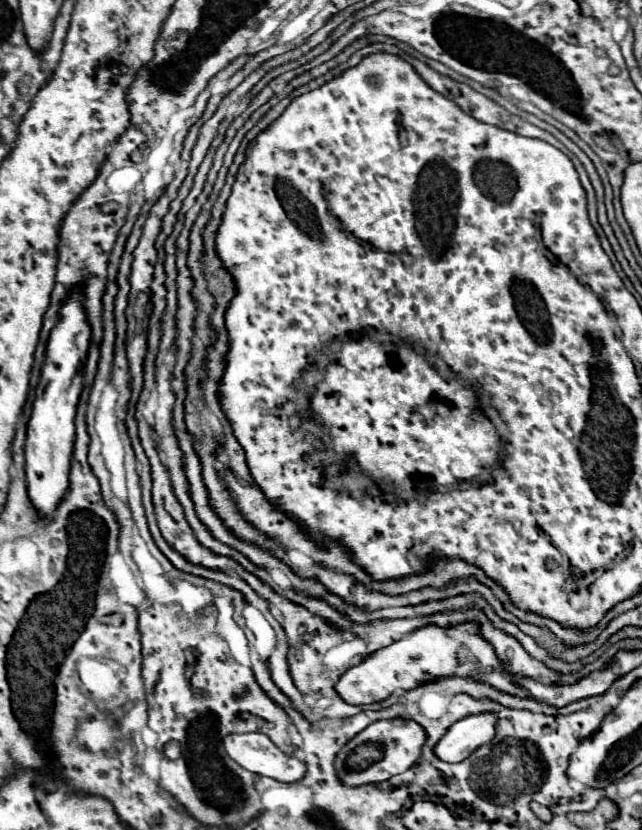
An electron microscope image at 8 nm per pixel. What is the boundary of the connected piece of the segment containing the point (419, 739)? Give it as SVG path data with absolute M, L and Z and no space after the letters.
M409 720L373 722L363 732L359 732L353 740L349 740L349 744L345 744L337 754L337 760L335 760L337 778L345 786L363 786L363 784L377 784L377 782L389 780L409 770L417 762L423 742L425 742L425 732L415 722L409 722Z

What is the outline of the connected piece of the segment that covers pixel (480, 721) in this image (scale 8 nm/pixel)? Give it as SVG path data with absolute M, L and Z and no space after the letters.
M479 714L455 722L433 748L435 756L445 762L463 762L473 750L487 744L495 734L495 716Z

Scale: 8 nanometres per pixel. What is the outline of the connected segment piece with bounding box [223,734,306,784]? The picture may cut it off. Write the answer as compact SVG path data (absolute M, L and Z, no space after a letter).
M229 734L223 738L227 754L249 772L293 784L306 774L306 766L281 752L265 734Z

